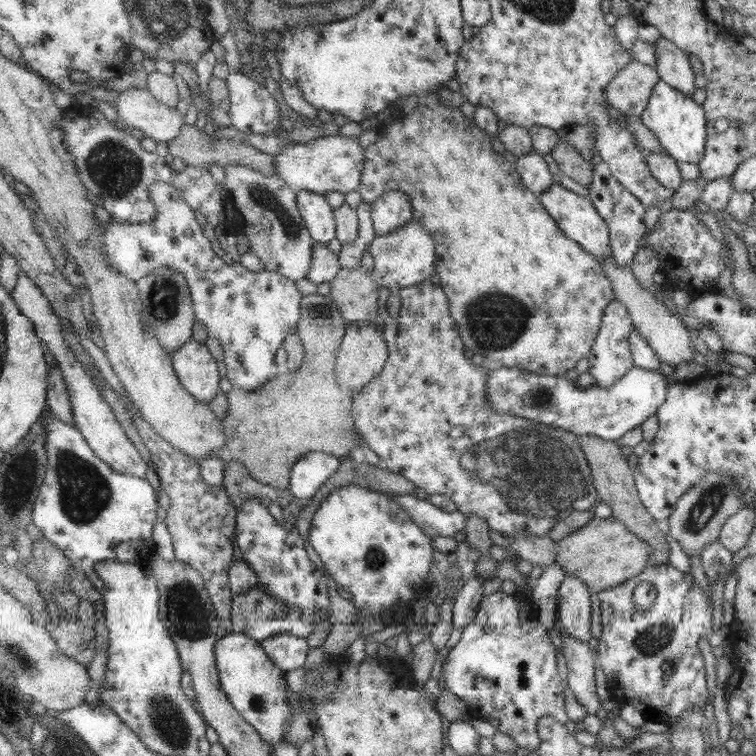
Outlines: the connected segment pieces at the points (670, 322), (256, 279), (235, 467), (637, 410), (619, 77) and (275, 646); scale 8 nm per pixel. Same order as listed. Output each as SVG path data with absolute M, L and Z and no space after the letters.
M613 257L603 259L601 265L604 275L609 279L613 298L626 308L628 317L632 322L632 328L645 339L645 342L653 349L660 362L665 362L673 368L681 362L687 362L688 360L693 362L692 343L689 341L688 331L682 321L672 315L663 303L655 297L654 293L638 285L628 266L616 265Z
M154 182L150 186L150 195L158 208L158 217L152 223L136 222L135 224L114 222L112 219L110 225L102 227L104 240L97 248L105 252L108 263L116 271L135 282L161 267L169 267L182 274L189 283L198 320L206 326L208 336L215 337L223 346L223 360L226 364L228 380L233 386L237 385L245 390L261 389L266 382L278 377L282 371L276 363L276 354L284 346L285 339L291 333L298 332L304 296L299 292L295 281L284 274L267 269L252 272L239 262L229 265L223 258L219 258L211 248L211 240L203 234L201 224L195 219L195 210L189 206L176 186L169 182Z
M231 460L225 469L225 489L228 492L229 500L232 500L237 510L241 510L240 506L249 498L266 497L271 501L275 501L277 498L280 500L284 491L258 482L243 464L234 460Z
M503 366L490 370L488 393L490 405L498 413L517 415L574 435L587 434L616 442L629 429L639 427L648 416L656 414L665 400L668 381L658 371L632 366L609 388L595 385L579 388L563 375L538 375L533 371Z
M630 60L610 78L604 98L623 117L637 117L645 109L653 85L659 79L654 67Z
M279 633L261 642L265 652L286 673L303 668L309 656L307 639L297 635Z

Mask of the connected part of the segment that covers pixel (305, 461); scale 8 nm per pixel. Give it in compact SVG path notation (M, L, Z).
M314 451L302 457L291 472L289 490L297 499L313 498L321 486L339 470L341 460L325 452Z

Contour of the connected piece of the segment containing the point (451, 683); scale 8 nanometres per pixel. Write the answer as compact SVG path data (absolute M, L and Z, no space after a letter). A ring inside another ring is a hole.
M497 591L482 599L476 619L465 628L461 642L449 652L443 664L442 679L446 688L464 700L469 707L469 714L479 719L497 719L497 732L505 734L519 748L530 752L540 750L541 741L537 735L537 724L541 717L551 715L557 722L565 724L567 716L563 710L563 690L557 676L558 666L555 666L555 650L545 636L543 626L535 620L535 612L529 606L531 602L519 596L507 596L505 592Z

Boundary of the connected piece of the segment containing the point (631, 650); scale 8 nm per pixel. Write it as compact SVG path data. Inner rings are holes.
M669 563L666 565L647 564L646 567L637 576L625 580L618 586L610 587L607 590L601 590L601 592L597 593L597 597L599 597L600 606L599 624L601 625L601 634L599 634L597 637L597 649L595 652L597 653L599 664L601 665L601 670L605 676L606 688L611 703L617 708L622 705L634 706L637 710L642 711L645 721L650 720L653 722L666 723L669 728L673 727L673 725L678 721L678 718L680 718L682 715L682 712L685 712L691 706L704 706L705 702L707 702L707 698L709 698L709 692L705 687L703 661L701 658L701 653L699 653L699 650L697 649L697 640L699 640L701 636L709 636L712 633L712 605L710 605L709 600L703 596L703 592L701 592L701 590L695 586L695 582L693 582L692 576L690 574L686 575L683 571L677 570ZM639 582L649 582L649 584L651 584L651 588L655 590L655 600L648 610L637 609L635 604L632 602L633 589ZM663 660L669 660L669 664L675 668L673 673L669 675L663 675L663 673L661 673L660 665Z

